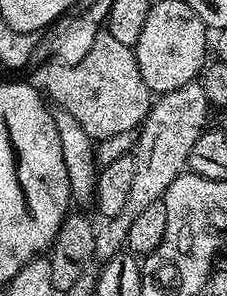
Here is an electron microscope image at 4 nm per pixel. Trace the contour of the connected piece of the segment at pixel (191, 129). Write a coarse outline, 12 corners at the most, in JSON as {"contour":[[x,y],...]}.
{"contour":[[193,81],[139,129],[128,199],[95,234],[106,262],[187,170],[211,105]]}

